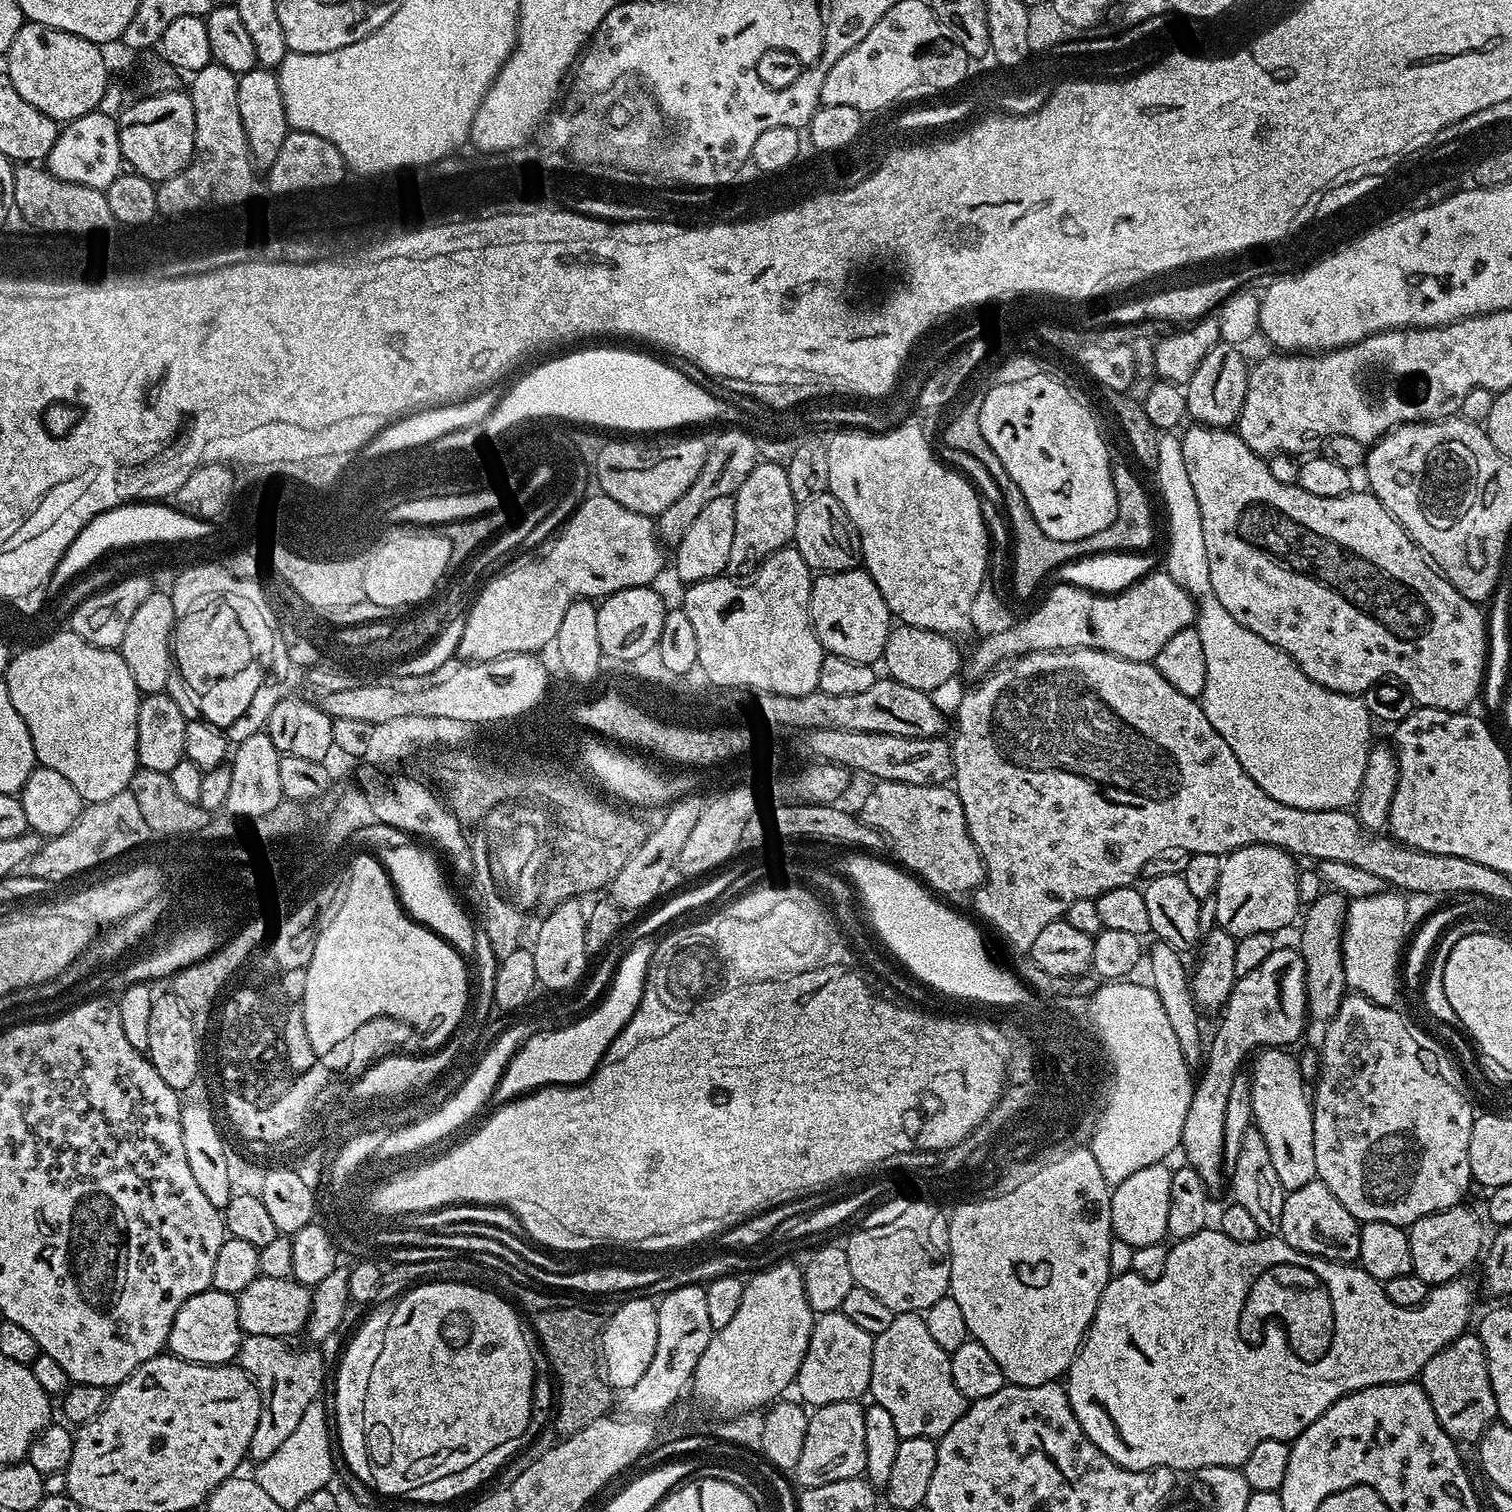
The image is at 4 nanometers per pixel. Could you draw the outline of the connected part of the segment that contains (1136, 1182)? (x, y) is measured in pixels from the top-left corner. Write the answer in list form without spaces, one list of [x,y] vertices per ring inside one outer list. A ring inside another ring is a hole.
[[[1167,1163],[1146,1166],[1146,1170],[1137,1170],[1130,1174],[1126,1182],[1111,1189],[1112,1234],[1117,1241],[1126,1243],[1133,1250],[1159,1244],[1168,1236],[1170,1218],[1170,1182],[1173,1169]]]

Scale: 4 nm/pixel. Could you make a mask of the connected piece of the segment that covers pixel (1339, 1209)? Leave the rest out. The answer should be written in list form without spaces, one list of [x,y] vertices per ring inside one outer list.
[[[1319,1178],[1302,1186],[1302,1190],[1285,1195],[1278,1234],[1301,1257],[1328,1260],[1329,1265],[1355,1265],[1360,1258],[1360,1230],[1361,1225],[1352,1217],[1350,1210],[1330,1194]]]

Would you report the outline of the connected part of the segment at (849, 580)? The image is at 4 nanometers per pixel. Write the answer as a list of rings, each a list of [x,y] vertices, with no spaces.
[[[863,567],[817,575],[812,586],[810,611],[812,629],[825,653],[871,665],[883,657],[890,631],[890,613],[878,586]]]

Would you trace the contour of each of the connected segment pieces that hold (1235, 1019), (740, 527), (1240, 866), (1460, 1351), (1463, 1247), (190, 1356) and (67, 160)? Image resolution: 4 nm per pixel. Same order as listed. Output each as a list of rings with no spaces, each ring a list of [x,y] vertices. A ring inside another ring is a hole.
[[[1277,947],[1273,950],[1264,962],[1256,970],[1252,970],[1250,974],[1246,974],[1245,977],[1237,979],[1236,985],[1232,987],[1232,992],[1228,996],[1228,1001],[1222,1005],[1222,1011],[1224,1012],[1220,1016],[1220,1025],[1216,1028],[1216,1034],[1212,1040],[1212,1046],[1207,1049],[1206,1052],[1206,1062],[1208,1058],[1208,1065],[1204,1068],[1204,1073],[1201,1076],[1198,1076],[1198,1079],[1195,1081],[1192,1097],[1190,1098],[1190,1108],[1186,1110],[1186,1122],[1182,1126],[1182,1138],[1180,1143],[1182,1145],[1182,1153],[1186,1159],[1187,1167],[1194,1169],[1198,1174],[1198,1178],[1201,1183],[1204,1184],[1205,1189],[1211,1190],[1211,1188],[1216,1188],[1220,1184],[1220,1168],[1225,1167],[1224,1163],[1224,1154],[1223,1154],[1223,1126],[1225,1125],[1225,1113],[1226,1113],[1226,1100],[1229,1097],[1231,1082],[1234,1081],[1234,1078],[1237,1073],[1241,1071],[1242,1066],[1240,1063],[1243,1062],[1244,1058],[1247,1056],[1248,1052],[1256,1049],[1266,1049],[1273,1046],[1288,1046],[1284,1044],[1292,1043],[1300,1034],[1300,1015],[1304,1012],[1304,1004],[1306,1005],[1306,993],[1305,993],[1305,973],[1303,967],[1298,963],[1298,956],[1295,951],[1287,952],[1286,949]]]
[[[783,463],[758,464],[744,481],[739,481],[734,492],[734,542],[730,545],[726,569],[727,575],[732,578],[751,577],[768,557],[785,547],[794,534],[798,505],[794,494],[790,494],[787,467]]]
[[[1251,844],[1227,853],[1221,859],[1214,897],[1215,923],[1241,938],[1264,933],[1278,934],[1301,911],[1298,865],[1291,852],[1269,844]]]
[[[1465,1334],[1452,1340],[1445,1348],[1441,1348],[1418,1377],[1418,1383],[1430,1398],[1430,1406],[1434,1406],[1434,1414],[1446,1430],[1446,1434],[1457,1442],[1463,1440],[1479,1441],[1484,1431],[1497,1419],[1496,1399],[1490,1382],[1490,1370],[1486,1350],[1479,1335]]]
[[[1464,1207],[1435,1212],[1411,1225],[1408,1241],[1412,1247],[1412,1270],[1415,1276],[1429,1282],[1447,1282],[1457,1279],[1463,1268],[1470,1267],[1475,1262],[1476,1255],[1478,1260],[1485,1243],[1484,1228],[1480,1225],[1479,1218]]]
[[[209,1290],[192,1296],[178,1310],[168,1335],[167,1351],[191,1364],[224,1366],[237,1359],[242,1341],[238,1300],[230,1293]]]
[[[90,111],[76,120],[67,121],[57,131],[54,146],[46,157],[46,168],[57,179],[82,182],[86,187],[106,190],[122,174],[121,125],[102,111]]]

